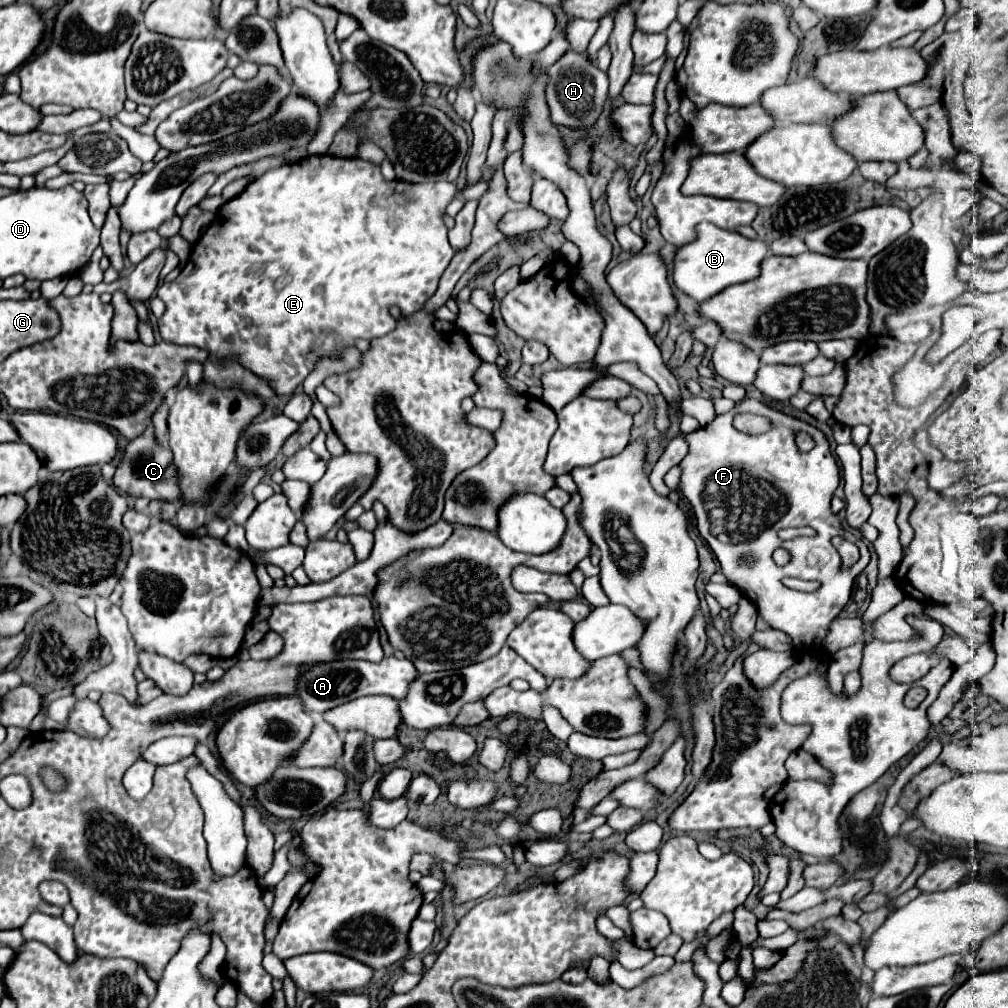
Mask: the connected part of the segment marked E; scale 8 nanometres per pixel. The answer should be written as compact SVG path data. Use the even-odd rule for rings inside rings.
M330 154L308 156L292 164L284 164L264 172L260 178L252 180L242 194L224 202L214 222L206 228L200 240L192 246L190 260L180 270L180 274L172 282L164 282L158 286L156 296L166 304L164 316L158 320L160 336L174 344L188 344L206 348L214 358L234 356L242 366L250 368L254 374L266 378L278 394L292 394L298 384L312 372L316 362L324 356L330 356L340 350L342 344L352 346L356 338L378 338L388 334L396 322L390 316L390 306L398 306L404 314L412 314L420 310L420 306L436 292L438 280L446 270L450 258L454 256L454 248L448 244L446 232L448 228L442 222L442 214L450 200L456 196L456 186L452 182L432 182L432 184L410 184L410 182L388 182L380 174L380 166L364 162L360 158L336 158Z

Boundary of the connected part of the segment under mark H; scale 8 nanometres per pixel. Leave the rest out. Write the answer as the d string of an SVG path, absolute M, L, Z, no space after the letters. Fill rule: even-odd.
M568 50L564 56L560 56L560 60L556 60L546 74L548 82L544 92L552 122L572 128L592 126L602 114L602 106L608 98L608 76L602 70L598 70L586 54L574 50Z

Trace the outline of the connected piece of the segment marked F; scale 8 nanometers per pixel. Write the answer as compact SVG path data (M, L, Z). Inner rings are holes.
M742 400L726 414L716 416L712 424L698 428L692 434L682 434L682 438L688 442L690 452L680 462L682 476L678 490L688 498L696 516L696 528L716 554L722 574L742 592L744 598L754 602L758 614L772 628L786 632L796 648L812 644L820 646L828 634L830 622L850 600L854 578L870 562L868 546L848 530L848 540L860 548L858 568L834 568L832 576L828 576L816 592L800 596L792 594L792 590L782 584L786 572L784 568L774 566L772 552L782 546L778 530L790 526L812 526L818 536L846 536L846 528L838 514L830 510L830 500L838 488L840 474L826 436L818 428L776 412L758 400ZM738 412L766 416L772 422L772 428L760 436L740 434L732 428L732 418ZM798 432L810 434L816 442L806 454L796 450L794 438ZM760 464L772 464L772 472ZM742 558L750 558L752 564L744 566Z

